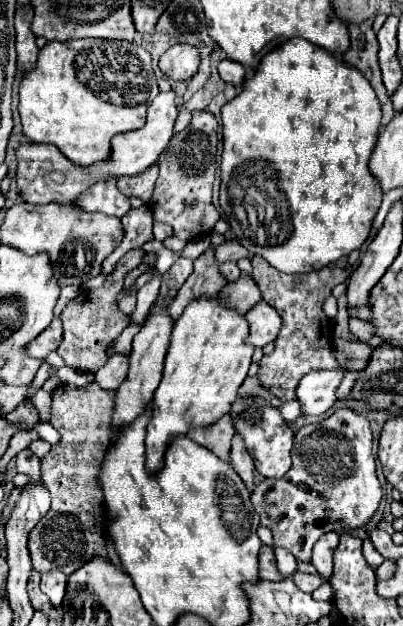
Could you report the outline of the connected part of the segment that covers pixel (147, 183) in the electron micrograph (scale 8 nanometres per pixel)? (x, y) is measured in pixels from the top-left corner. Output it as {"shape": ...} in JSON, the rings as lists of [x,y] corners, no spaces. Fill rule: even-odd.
{"shape":[[[152,164],[148,170],[144,170],[138,176],[122,176],[122,178],[118,178],[118,188],[126,196],[138,196],[144,202],[148,202],[148,198],[152,196],[152,188],[154,188],[156,178],[158,178],[158,164]]]}

